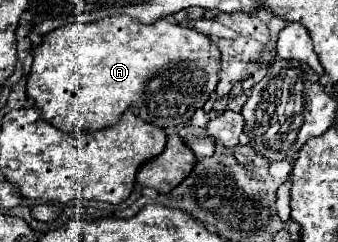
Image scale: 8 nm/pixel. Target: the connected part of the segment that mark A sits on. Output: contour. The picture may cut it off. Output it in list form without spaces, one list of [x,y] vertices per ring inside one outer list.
[[[105,17],[87,25],[65,25],[47,37],[33,53],[33,67],[27,79],[27,95],[43,111],[45,121],[59,129],[103,129],[115,123],[121,113],[133,109],[143,121],[161,129],[183,127],[193,113],[205,105],[217,87],[221,53],[219,47],[201,31],[173,25],[159,19],[151,25],[139,25],[131,17]]]

